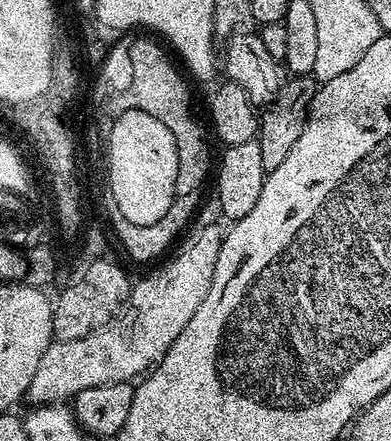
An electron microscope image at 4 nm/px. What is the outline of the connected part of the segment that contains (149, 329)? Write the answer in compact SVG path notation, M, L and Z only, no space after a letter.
M214 223L196 227L173 248L169 257L150 269L155 271L148 272L139 283L137 280L131 286L130 297L116 321L92 329L76 341L51 341L48 349L44 349L44 357L40 357L40 365L36 365L36 377L32 377L32 385L28 385L25 393L31 404L62 403L73 400L80 389L129 383L153 368L162 355L168 353L172 341L176 341L184 325L192 321L192 313L200 309L200 301L208 297L212 273L216 273L216 261L222 248L223 228Z

